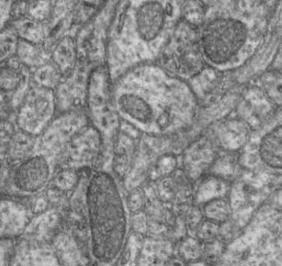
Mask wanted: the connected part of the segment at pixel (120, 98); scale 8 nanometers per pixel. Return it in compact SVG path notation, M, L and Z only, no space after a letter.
M142 63L121 76L111 86L111 98L121 120L132 124L143 134L169 135L189 127L193 121L198 100L187 81L172 76L157 63Z

